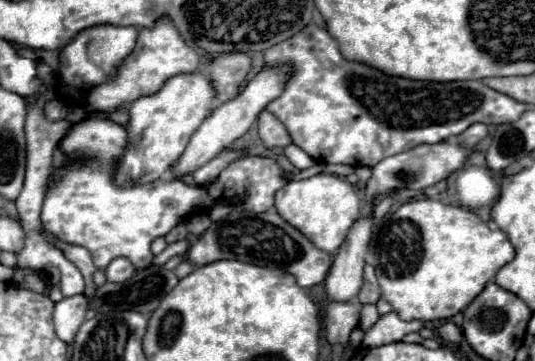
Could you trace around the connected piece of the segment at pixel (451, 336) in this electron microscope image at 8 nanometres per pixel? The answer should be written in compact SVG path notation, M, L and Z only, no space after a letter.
M445 323L439 327L439 337L445 341L445 343L457 343L461 339L461 331L457 325L453 323Z

